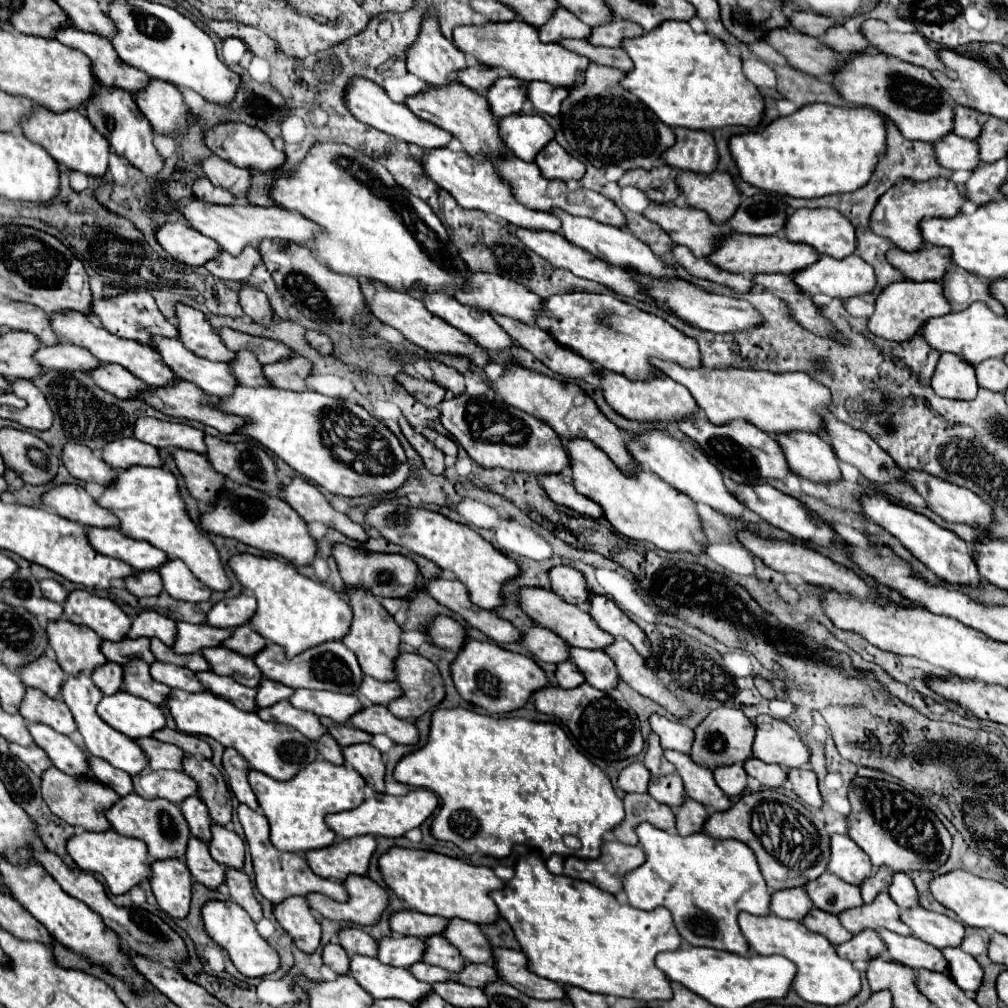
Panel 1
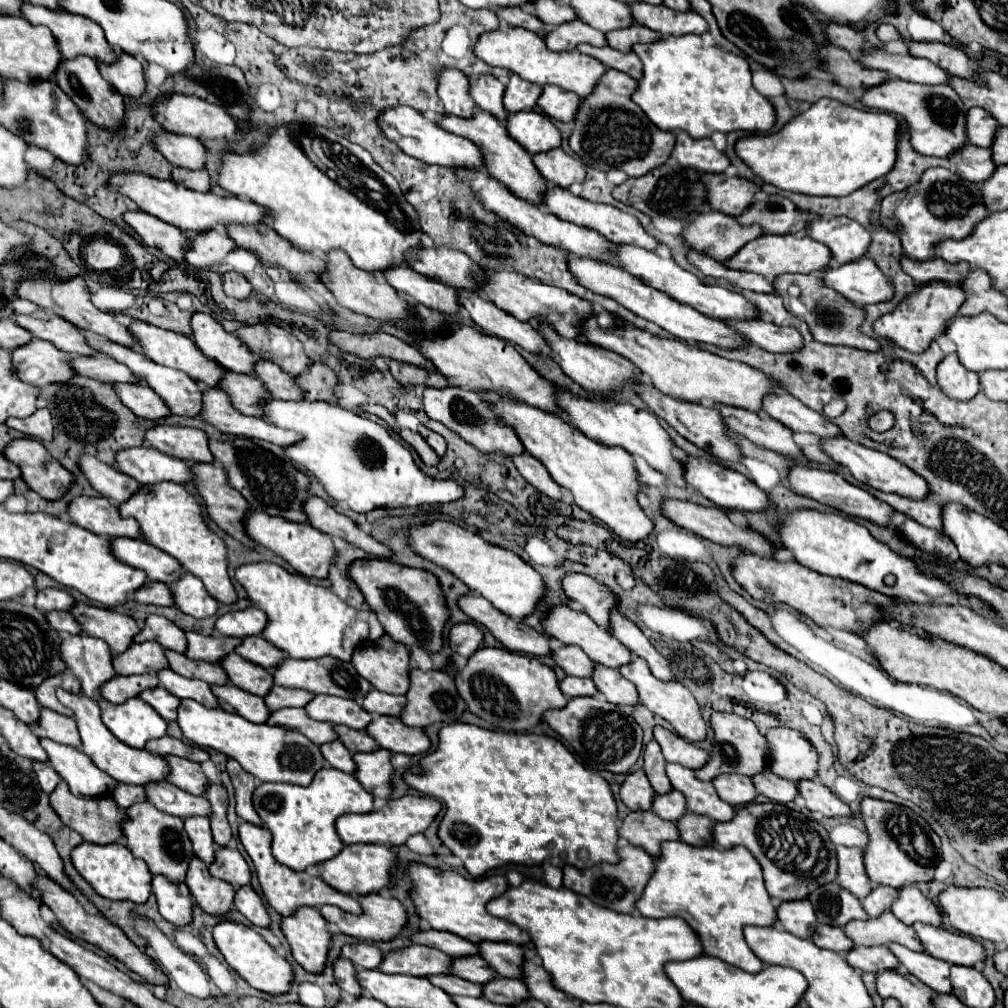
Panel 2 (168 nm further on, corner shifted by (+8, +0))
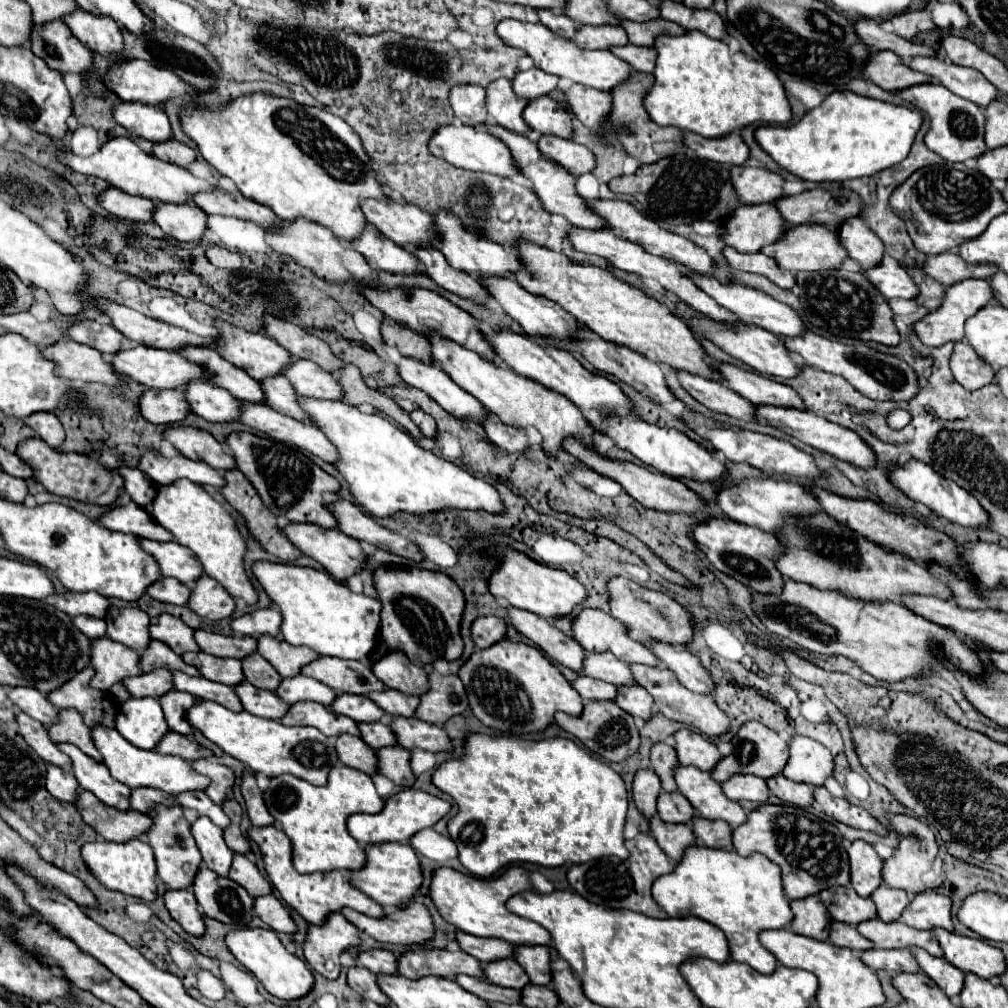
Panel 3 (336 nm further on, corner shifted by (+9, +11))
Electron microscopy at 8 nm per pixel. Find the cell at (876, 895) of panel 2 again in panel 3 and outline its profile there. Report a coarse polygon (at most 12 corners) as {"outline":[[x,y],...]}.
{"outline":[[887,886],[871,894],[883,922],[899,920],[911,902],[907,892]]}

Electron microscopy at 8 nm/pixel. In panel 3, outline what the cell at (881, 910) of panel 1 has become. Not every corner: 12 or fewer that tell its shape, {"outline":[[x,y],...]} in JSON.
{"outline":[[867,920],[855,926],[877,948],[923,948],[943,956],[931,932],[901,922]]}

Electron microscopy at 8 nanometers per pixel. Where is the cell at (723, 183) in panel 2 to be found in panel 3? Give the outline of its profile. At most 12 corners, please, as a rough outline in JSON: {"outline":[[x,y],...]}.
{"outline":[[733,166],[745,204],[783,198],[783,178],[765,168]]}

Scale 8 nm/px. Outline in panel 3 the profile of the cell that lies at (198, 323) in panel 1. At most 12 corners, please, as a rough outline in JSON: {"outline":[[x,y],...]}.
{"outline":[[217,322],[219,354],[257,382],[293,360],[263,334]]}

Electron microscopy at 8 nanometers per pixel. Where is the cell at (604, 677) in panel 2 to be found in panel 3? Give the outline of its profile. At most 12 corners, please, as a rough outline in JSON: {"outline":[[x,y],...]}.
{"outline":[[643,686],[619,688],[617,706],[645,722],[655,714]]}

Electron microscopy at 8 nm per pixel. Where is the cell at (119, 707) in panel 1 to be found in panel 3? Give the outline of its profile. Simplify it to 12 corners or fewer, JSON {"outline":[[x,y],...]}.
{"outline":[[157,698],[127,700],[115,724],[141,750],[169,732]]}

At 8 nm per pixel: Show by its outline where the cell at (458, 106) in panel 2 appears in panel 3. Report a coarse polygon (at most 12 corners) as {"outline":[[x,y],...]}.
{"outline":[[455,86],[451,108],[465,126],[485,126],[485,88]]}

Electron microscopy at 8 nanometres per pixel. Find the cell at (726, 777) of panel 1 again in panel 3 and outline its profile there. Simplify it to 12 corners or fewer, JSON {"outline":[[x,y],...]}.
{"outline":[[733,776],[723,794],[767,804],[769,788],[759,776]]}

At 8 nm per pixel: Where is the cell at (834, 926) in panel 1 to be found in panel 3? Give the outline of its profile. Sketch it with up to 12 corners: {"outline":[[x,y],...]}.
{"outline":[[831,922],[829,940],[855,952],[875,948],[855,926]]}

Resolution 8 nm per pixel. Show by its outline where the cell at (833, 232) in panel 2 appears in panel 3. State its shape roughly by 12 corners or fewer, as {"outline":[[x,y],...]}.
{"outline":[[861,218],[839,230],[841,244],[863,270],[883,260],[883,242]]}

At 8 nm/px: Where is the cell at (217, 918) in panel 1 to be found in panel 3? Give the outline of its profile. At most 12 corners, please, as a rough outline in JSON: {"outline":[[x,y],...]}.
{"outline":[[233,930],[231,954],[281,1000],[315,984],[277,932]]}

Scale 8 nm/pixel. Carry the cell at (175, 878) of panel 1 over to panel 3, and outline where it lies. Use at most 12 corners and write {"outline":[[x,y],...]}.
{"outline":[[167,890],[165,906],[187,934],[205,934],[191,890]]}

